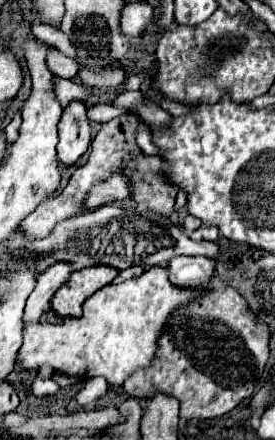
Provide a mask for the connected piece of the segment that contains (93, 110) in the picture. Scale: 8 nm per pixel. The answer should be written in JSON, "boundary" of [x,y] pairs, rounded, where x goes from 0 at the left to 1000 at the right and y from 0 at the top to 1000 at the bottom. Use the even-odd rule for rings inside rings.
{"boundary":[[[356,234],[338,243],[316,248],[316,266],[327,277],[360,277],[364,282],[382,280],[385,275],[400,275],[400,270],[415,270],[415,266],[429,266],[462,252],[458,248],[429,248],[415,243],[411,234]]]}

